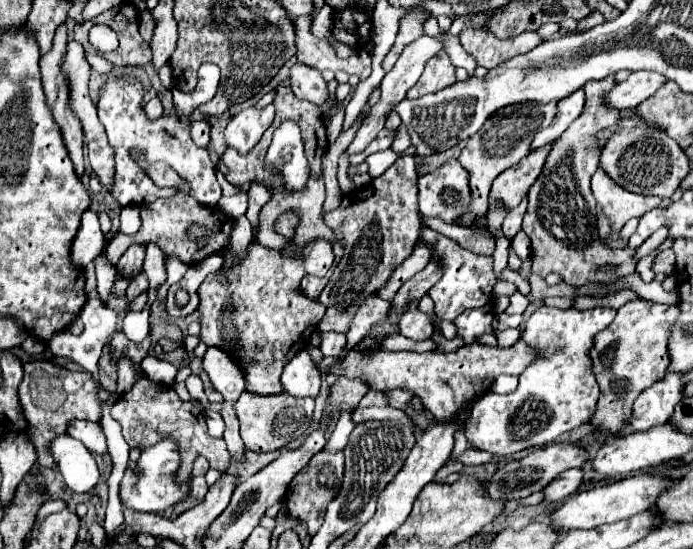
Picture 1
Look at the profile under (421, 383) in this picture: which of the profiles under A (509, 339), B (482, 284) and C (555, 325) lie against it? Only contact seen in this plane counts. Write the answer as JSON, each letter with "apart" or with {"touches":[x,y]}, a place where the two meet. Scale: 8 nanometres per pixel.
{"A":{"touches":[509,346]},"B":"apart","C":{"touches":[534,359]}}

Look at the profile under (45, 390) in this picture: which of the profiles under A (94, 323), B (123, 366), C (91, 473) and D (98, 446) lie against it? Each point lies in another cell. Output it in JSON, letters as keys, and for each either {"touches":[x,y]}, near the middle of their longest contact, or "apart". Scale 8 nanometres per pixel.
{"A":{"touches":[91,376]},"B":"apart","C":{"touches":[52,453]},"D":{"touches":[81,419]}}

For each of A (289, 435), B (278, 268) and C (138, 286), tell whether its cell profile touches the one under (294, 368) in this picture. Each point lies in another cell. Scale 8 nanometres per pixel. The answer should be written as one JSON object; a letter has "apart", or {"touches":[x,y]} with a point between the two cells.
{"A":{"touches":[297,396]},"B":{"touches":[284,367]},"C":"apart"}

